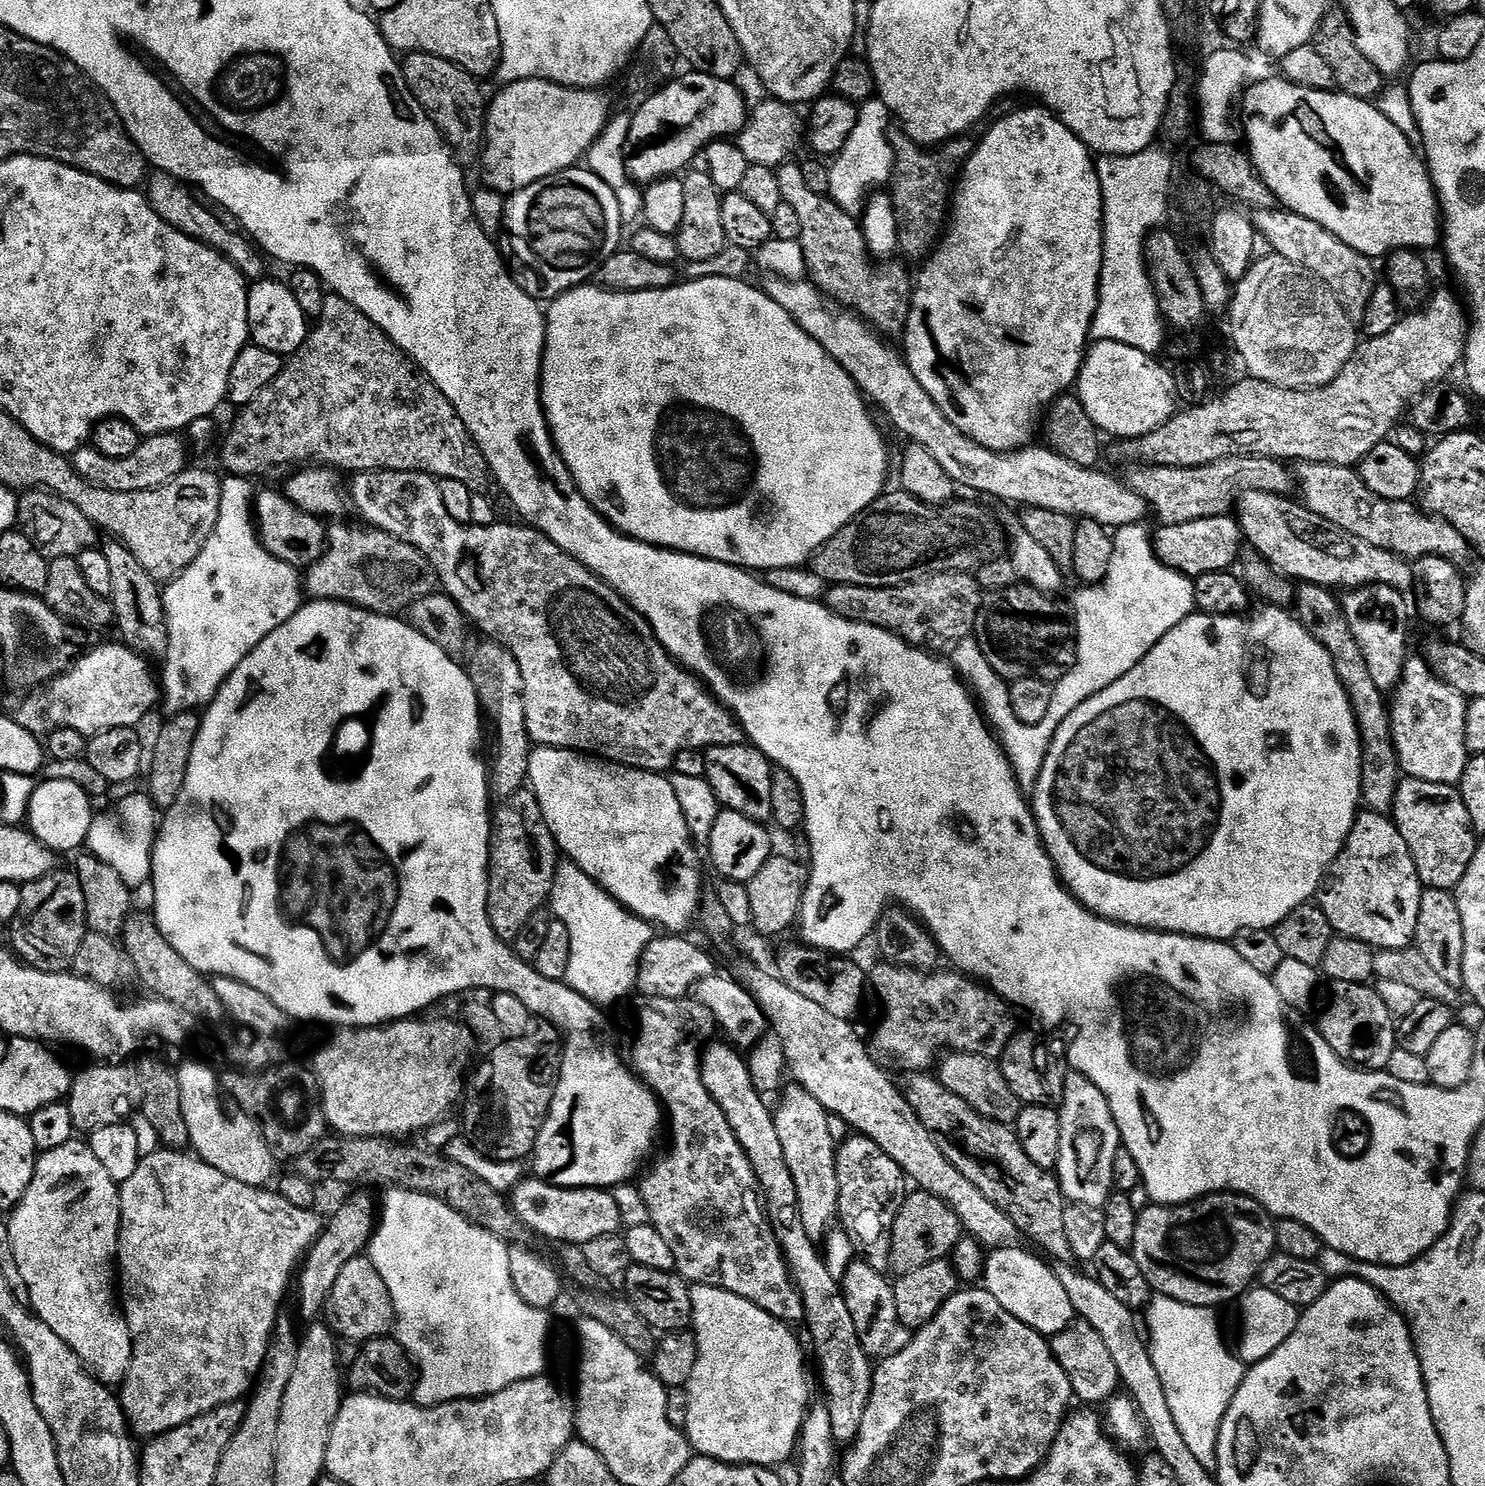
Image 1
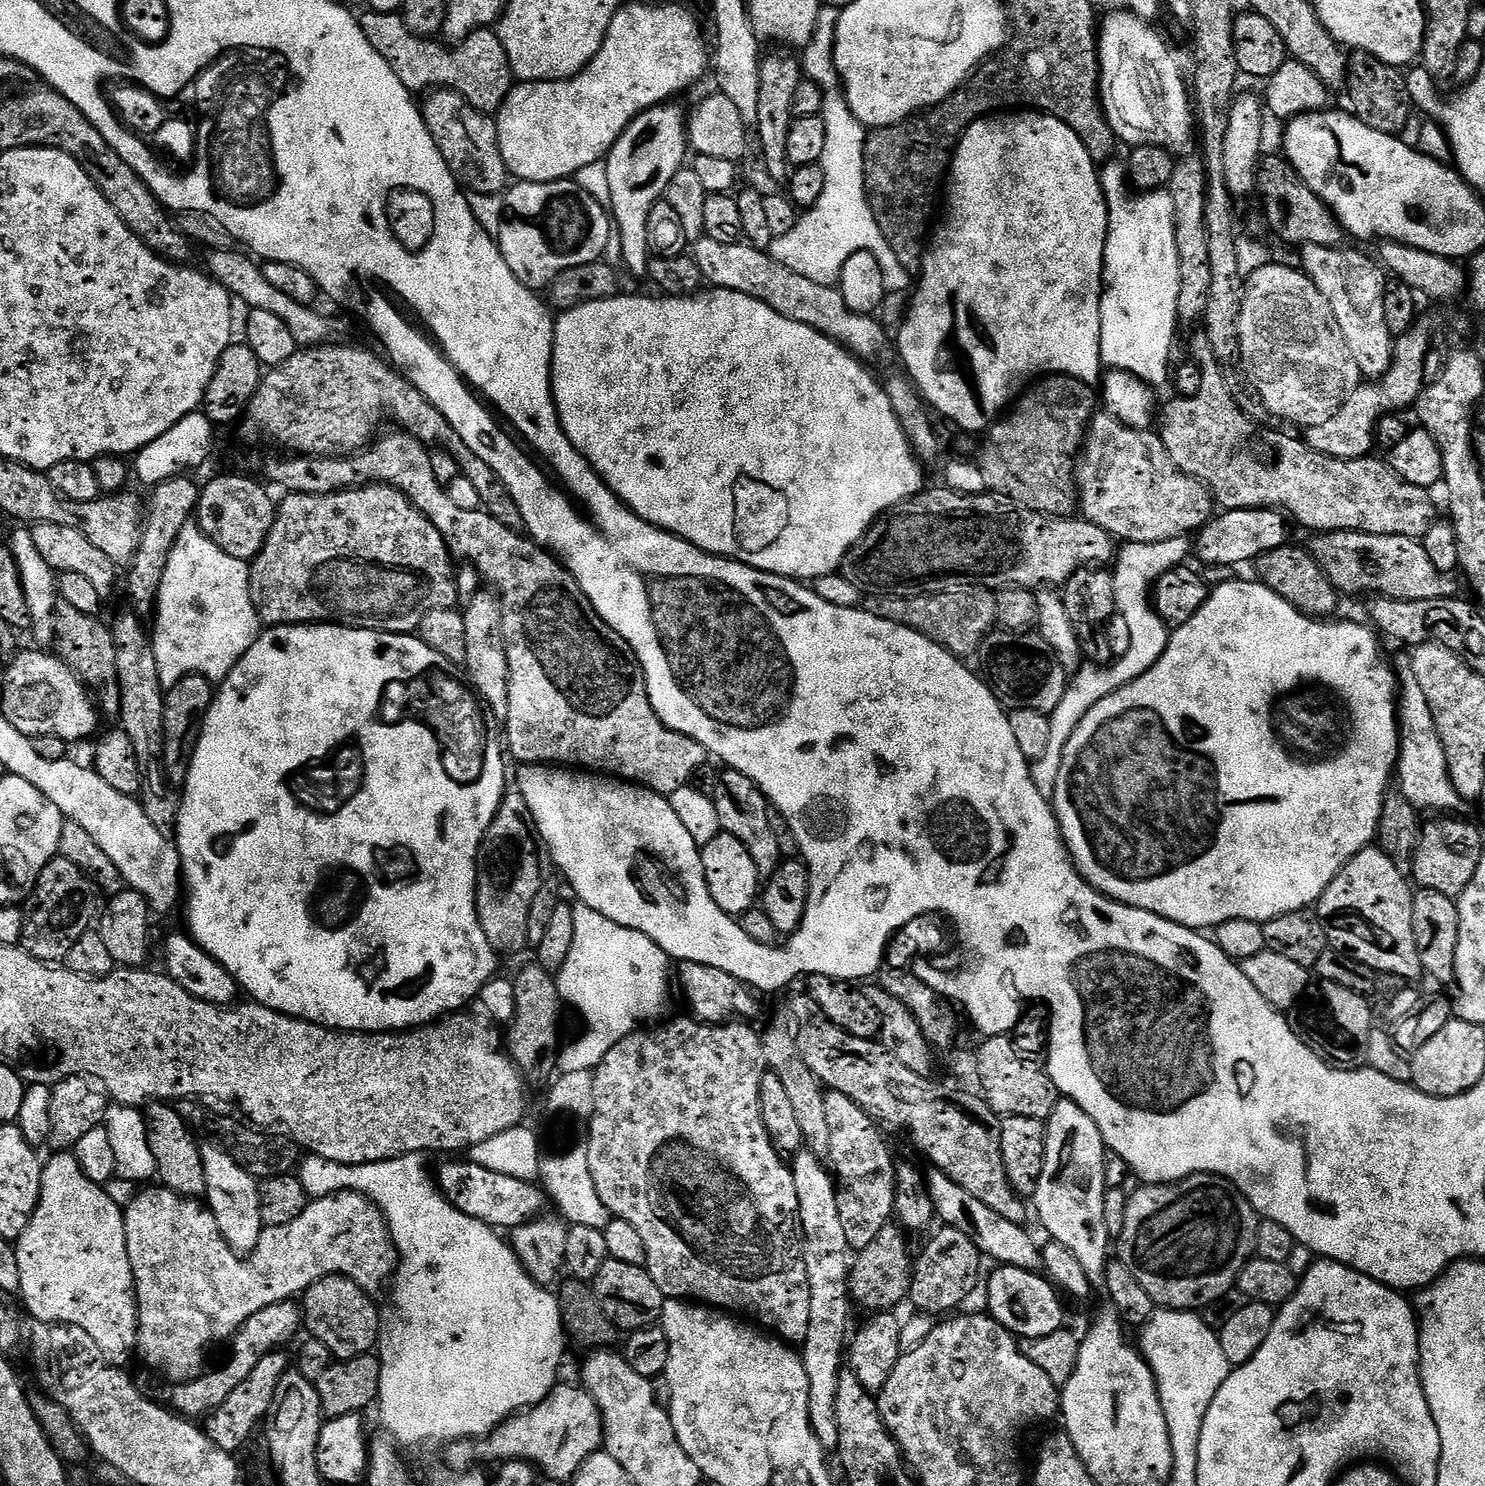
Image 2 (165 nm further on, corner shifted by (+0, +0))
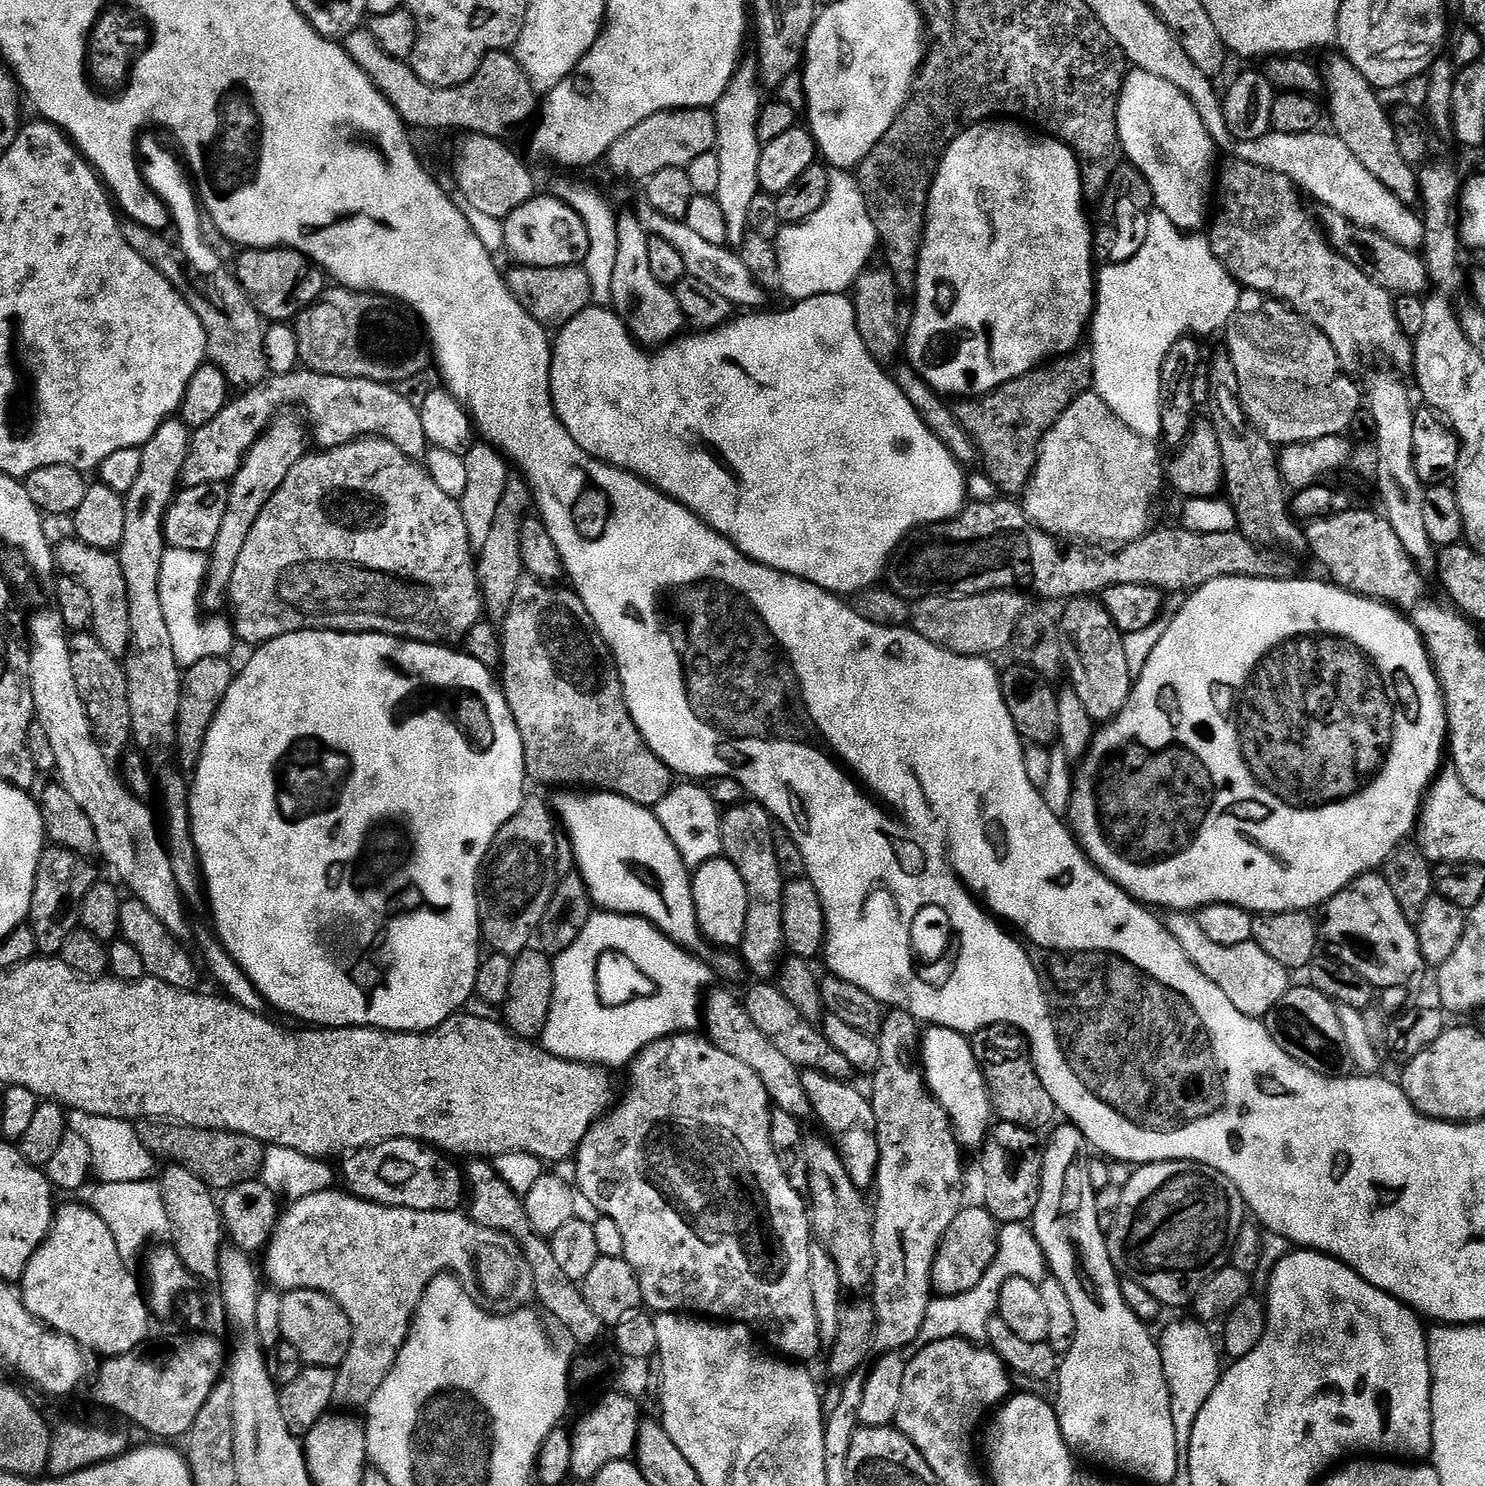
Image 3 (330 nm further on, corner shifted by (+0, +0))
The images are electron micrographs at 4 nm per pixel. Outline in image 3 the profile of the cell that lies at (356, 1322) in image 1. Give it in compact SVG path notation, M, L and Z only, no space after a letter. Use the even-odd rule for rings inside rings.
M293 1288L283 1293L280 1334L283 1343L294 1346L300 1352L300 1359L305 1365L333 1370L339 1368L342 1361L347 1358L354 1339L350 1318L344 1313L338 1301L325 1292L315 1292L312 1288Z

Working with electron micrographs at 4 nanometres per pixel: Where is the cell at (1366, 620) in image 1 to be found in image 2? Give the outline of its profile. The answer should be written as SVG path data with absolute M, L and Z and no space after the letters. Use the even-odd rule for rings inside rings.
M1405 654L1394 660L1394 671L1398 681L1398 723L1400 725L1400 755L1394 772L1398 780L1400 776L1399 795L1405 796L1417 810L1429 808L1432 814L1459 813L1459 808L1463 809L1466 803L1454 788L1454 783L1451 782L1450 774L1447 772L1446 752L1443 750L1442 738L1439 737L1430 702L1426 700L1425 691L1418 684L1418 675L1414 672L1411 655Z

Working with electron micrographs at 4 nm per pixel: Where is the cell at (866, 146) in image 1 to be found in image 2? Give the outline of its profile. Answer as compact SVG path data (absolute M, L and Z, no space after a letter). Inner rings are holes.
M824 6L820 9L818 22L814 26L814 34L810 42L802 49L802 67L805 77L815 82L824 95L824 111L822 119L826 126L826 150L822 150L820 164L826 174L826 186L822 190L822 201L815 208L809 208L797 219L794 230L790 234L782 234L772 241L770 255L786 270L794 270L794 274L802 274L802 278L810 278L810 282L835 285L844 272L849 256L859 252L869 252L878 258L878 266L882 266L882 282L885 293L907 293L913 287L914 276L898 262L894 250L890 250L890 242L882 234L878 222L868 205L864 189L864 144L868 141L868 132L864 124L854 118L848 100L844 97L844 83L834 62L834 38L841 9ZM830 200L844 200L844 216L828 204Z

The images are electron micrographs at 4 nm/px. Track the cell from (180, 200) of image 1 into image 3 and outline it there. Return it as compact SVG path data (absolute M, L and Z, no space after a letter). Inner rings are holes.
M329 287L316 303L296 317L294 327L300 343L299 363L305 369L327 376L362 378L379 384L400 386L403 380L412 380L415 376L422 375L434 360L430 341L419 319L400 301L379 296L377 292Z

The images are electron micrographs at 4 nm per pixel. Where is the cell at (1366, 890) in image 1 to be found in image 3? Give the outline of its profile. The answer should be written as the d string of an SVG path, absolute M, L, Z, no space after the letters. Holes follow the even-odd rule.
M1383 874L1357 876L1336 897L1323 905L1322 940L1337 952L1339 963L1352 967L1374 989L1403 988L1426 968L1416 944L1416 929L1402 914L1394 890Z

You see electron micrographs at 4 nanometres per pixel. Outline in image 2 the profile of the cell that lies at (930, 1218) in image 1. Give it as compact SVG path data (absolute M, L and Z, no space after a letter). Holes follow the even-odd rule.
M887 1226L882 1230L882 1234L878 1234L878 1238L874 1238L874 1242L870 1242L870 1246L855 1253L854 1259L851 1261L848 1274L848 1295L855 1307L857 1304L858 1307L865 1308L865 1313L892 1312L900 1303L908 1300L914 1260L911 1255L908 1257L908 1244L904 1241L903 1235L905 1236L905 1233L899 1227Z

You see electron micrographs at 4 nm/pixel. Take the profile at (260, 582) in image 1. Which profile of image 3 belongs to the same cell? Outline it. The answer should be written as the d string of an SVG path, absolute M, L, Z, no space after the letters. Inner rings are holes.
M168 548L162 558L162 574L159 575L159 593L161 595L162 614L165 615L166 627L174 642L174 658L181 669L202 662L202 658L215 656L227 657L234 641L234 628L223 620L220 614L213 615L212 620L203 620L201 592L207 578L209 557L203 552Z

